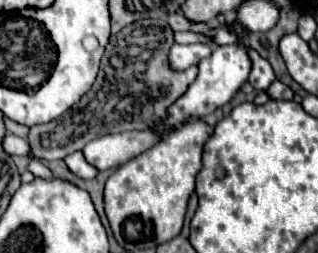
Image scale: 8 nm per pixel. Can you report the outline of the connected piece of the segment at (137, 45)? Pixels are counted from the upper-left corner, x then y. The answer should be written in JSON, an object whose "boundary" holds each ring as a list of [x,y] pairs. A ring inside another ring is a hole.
{"boundary":[[[136,20],[134,24],[122,28],[122,32],[114,34],[102,56],[94,86],[78,104],[70,108],[70,116],[66,112],[58,120],[30,128],[30,156],[36,160],[62,160],[64,156],[82,150],[86,142],[100,134],[104,136],[108,132],[144,130],[160,120],[166,114],[166,108],[186,92],[198,74],[196,66],[190,66],[182,72],[174,72],[170,68],[168,52],[172,44],[174,30],[166,20]],[[138,80],[144,82],[142,92]]]}

